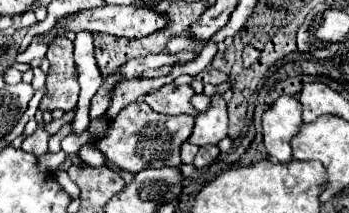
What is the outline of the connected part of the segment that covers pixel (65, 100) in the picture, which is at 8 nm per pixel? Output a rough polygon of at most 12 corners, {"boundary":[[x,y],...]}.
{"boundary":[[57,35],[47,51],[51,69],[35,115],[77,107],[79,73],[73,41]]}

